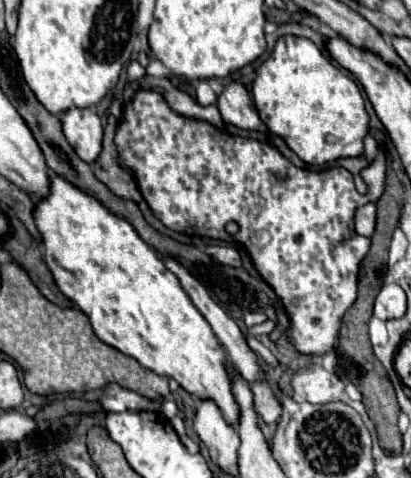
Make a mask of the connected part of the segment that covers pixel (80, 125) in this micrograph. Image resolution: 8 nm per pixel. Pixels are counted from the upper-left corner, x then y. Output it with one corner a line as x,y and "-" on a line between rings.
69,109
61,117
69,145
85,163
95,163
101,153
103,125
91,109

